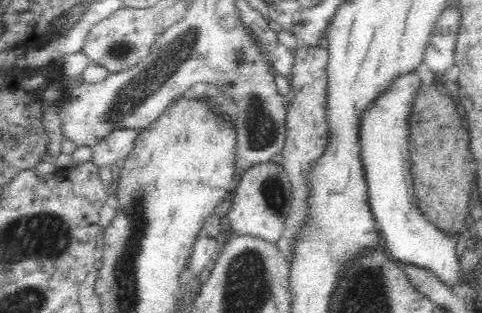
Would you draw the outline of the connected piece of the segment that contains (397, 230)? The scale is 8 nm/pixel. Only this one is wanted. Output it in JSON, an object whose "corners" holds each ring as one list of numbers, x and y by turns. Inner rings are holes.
{"corners":[[417,71,396,78,389,92,366,110,361,128,362,161,369,182,370,207,381,232,383,249,399,265,412,264,436,271,438,277,453,288,459,279,455,234,438,228,422,214,416,202,410,170,408,118,419,86]]}

